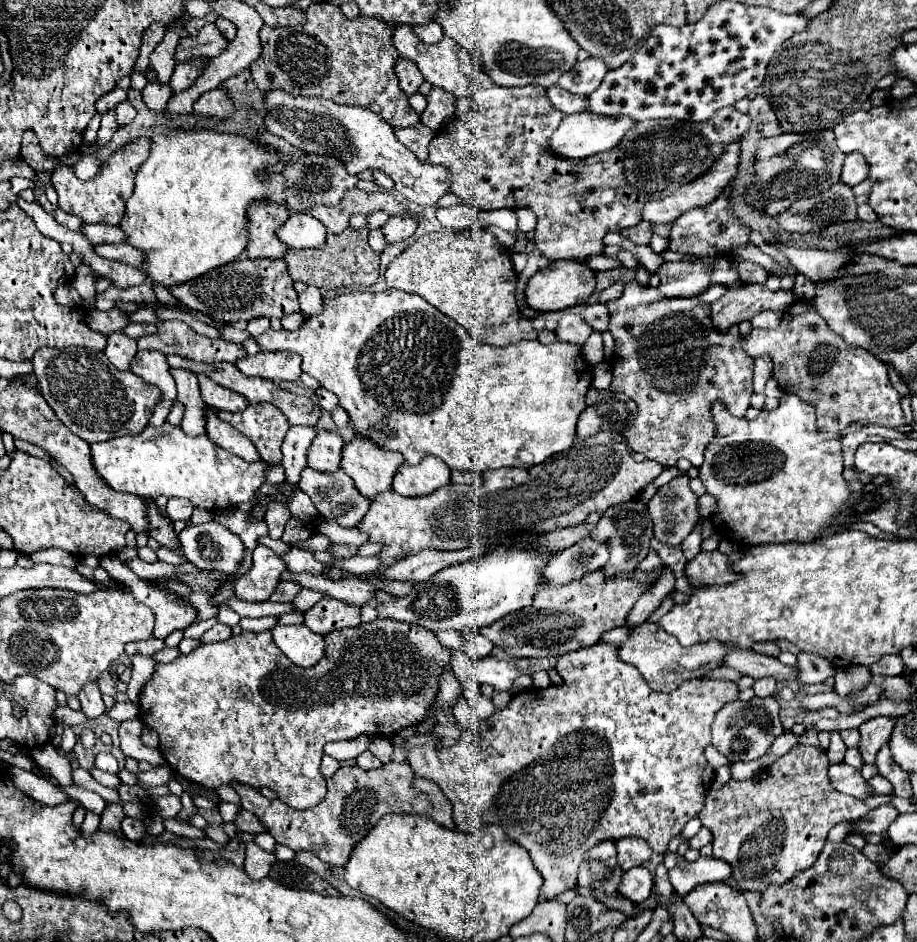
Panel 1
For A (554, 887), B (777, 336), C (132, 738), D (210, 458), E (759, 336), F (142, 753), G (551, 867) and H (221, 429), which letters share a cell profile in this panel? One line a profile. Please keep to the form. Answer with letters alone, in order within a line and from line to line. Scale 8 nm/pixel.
A G
B E
C F
D
H

